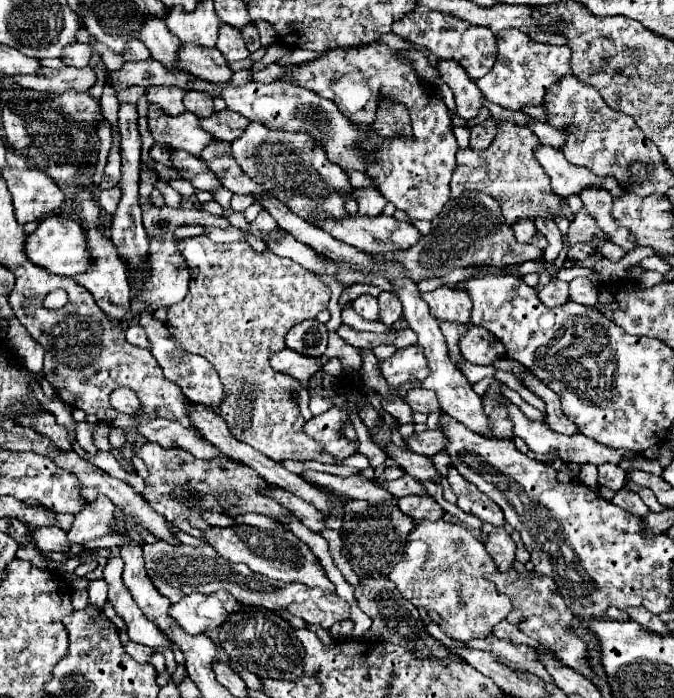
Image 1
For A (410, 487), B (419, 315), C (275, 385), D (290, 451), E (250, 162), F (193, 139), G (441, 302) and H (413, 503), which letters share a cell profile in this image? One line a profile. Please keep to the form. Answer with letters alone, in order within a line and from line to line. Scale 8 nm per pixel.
A
B
C D
E
F
G
H

